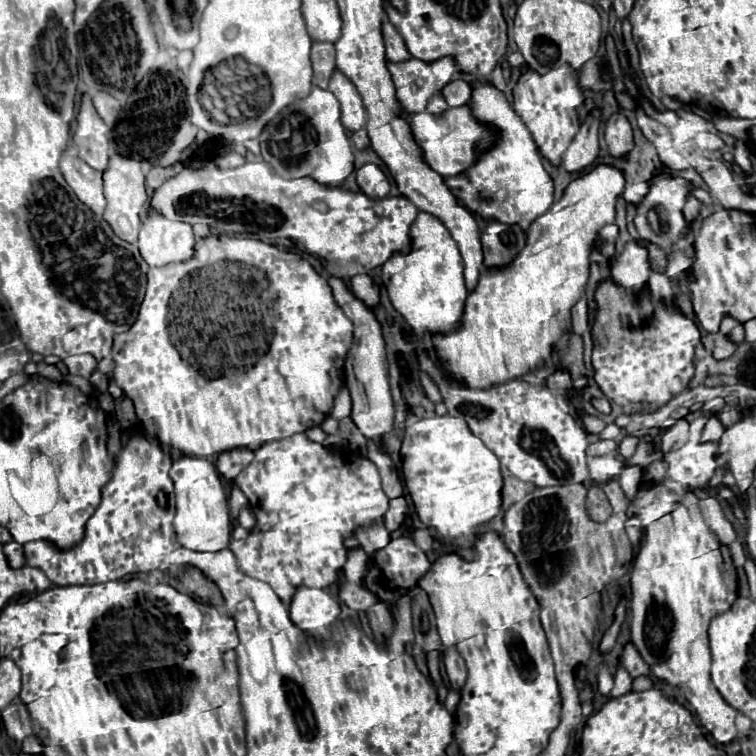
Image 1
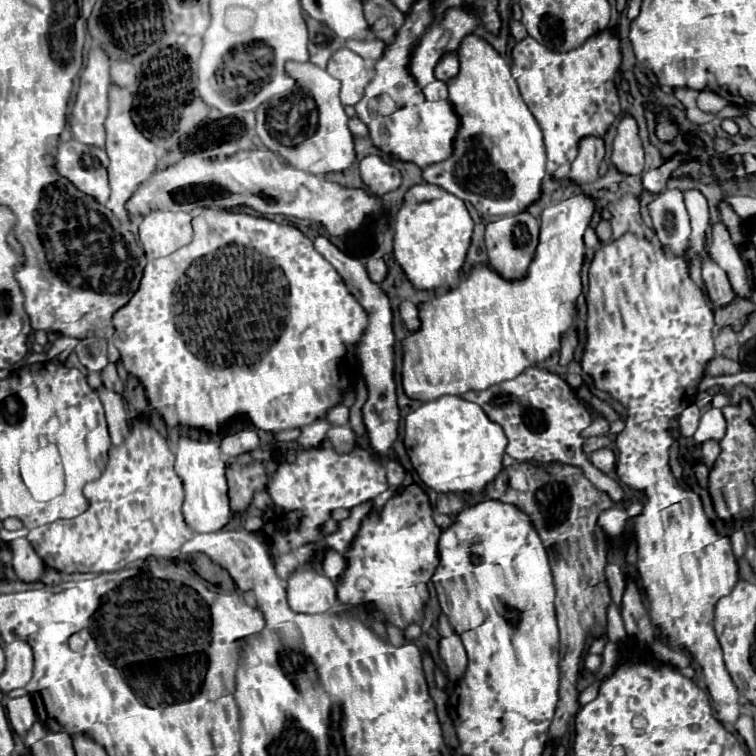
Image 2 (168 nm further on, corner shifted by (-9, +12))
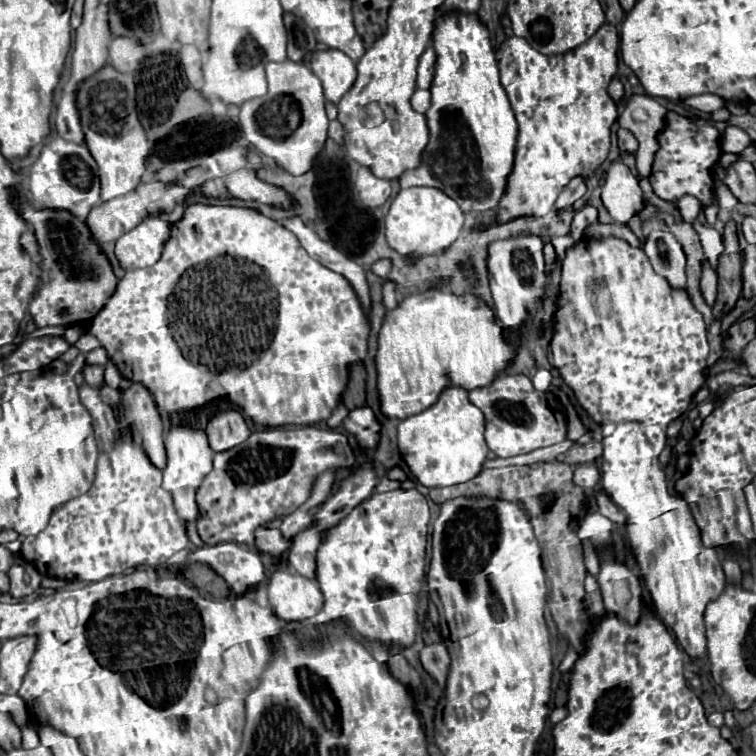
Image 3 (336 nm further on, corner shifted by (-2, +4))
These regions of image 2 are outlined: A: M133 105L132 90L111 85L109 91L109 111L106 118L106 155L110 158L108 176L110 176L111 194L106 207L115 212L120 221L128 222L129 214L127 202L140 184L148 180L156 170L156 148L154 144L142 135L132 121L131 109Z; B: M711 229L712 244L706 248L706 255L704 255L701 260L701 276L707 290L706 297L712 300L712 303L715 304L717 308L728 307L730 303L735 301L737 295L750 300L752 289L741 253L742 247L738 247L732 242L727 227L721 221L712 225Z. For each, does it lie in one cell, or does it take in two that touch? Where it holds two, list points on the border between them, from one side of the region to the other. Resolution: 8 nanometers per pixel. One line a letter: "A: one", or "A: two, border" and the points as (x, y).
A: one
B: two, border (706, 253), (725, 273), (731, 288), (737, 294)

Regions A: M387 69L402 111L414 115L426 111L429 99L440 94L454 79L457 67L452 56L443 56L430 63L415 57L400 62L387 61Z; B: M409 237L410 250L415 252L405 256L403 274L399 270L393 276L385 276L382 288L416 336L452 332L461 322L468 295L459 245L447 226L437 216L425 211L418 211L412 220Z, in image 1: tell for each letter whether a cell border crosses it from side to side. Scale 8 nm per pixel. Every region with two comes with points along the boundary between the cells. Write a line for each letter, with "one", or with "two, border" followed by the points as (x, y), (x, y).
A: one
B: one

